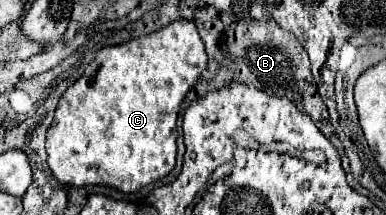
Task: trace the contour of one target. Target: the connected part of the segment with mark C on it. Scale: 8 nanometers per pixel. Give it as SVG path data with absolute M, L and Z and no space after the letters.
M175 20L167 26L163 26L161 30L157 32L151 32L147 36L139 36L139 38L133 38L125 44L119 44L119 46L107 46L103 48L97 58L87 66L85 74L73 84L67 88L67 92L61 96L59 100L59 106L55 110L55 118L53 118L53 124L49 126L49 132L47 132L47 164L53 172L53 176L63 182L63 184L71 184L71 186L89 186L89 184L101 184L101 186L109 186L109 188L117 188L125 194L131 194L131 192L137 192L139 188L151 184L151 182L157 182L161 178L165 178L173 166L175 166L175 154L177 154L177 116L179 116L179 110L181 110L181 102L185 100L185 96L189 94L189 90L195 86L195 82L199 80L199 74L201 74L201 68L205 68L207 64L207 54L205 54L205 46L201 42L201 36L195 28L195 22L191 20Z

